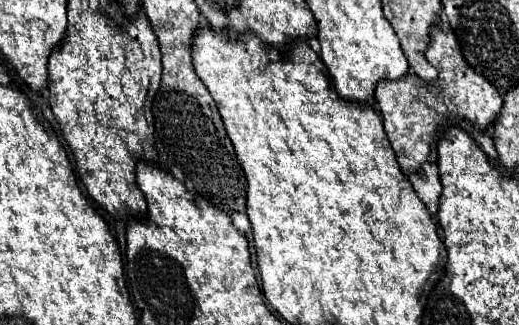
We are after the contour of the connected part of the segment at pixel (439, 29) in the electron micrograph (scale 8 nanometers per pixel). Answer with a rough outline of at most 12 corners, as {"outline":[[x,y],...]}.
{"outline":[[433,25],[425,85],[409,73],[375,101],[405,175],[421,173],[443,121],[485,131],[503,97]]}

